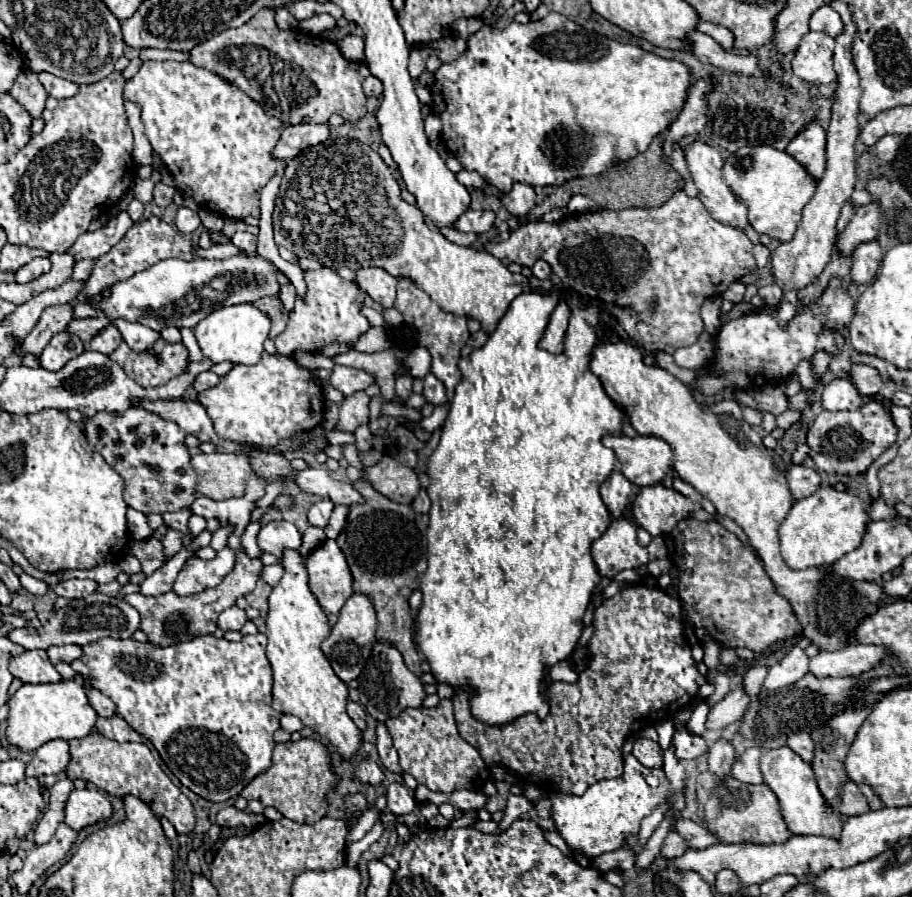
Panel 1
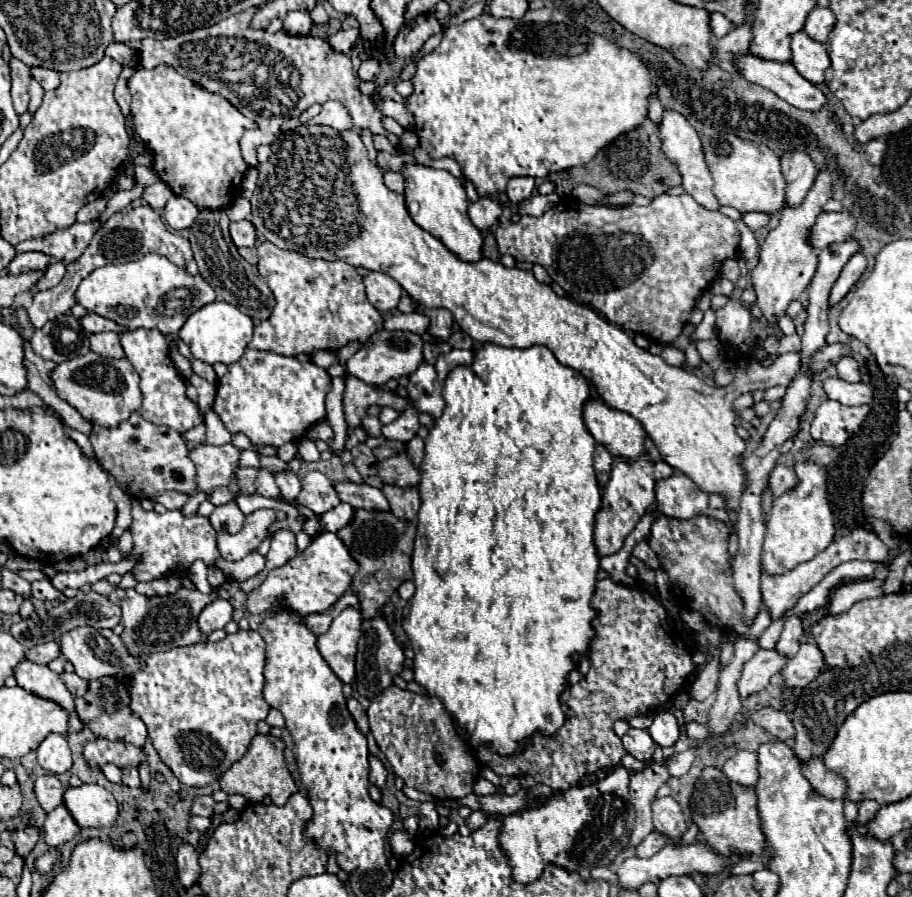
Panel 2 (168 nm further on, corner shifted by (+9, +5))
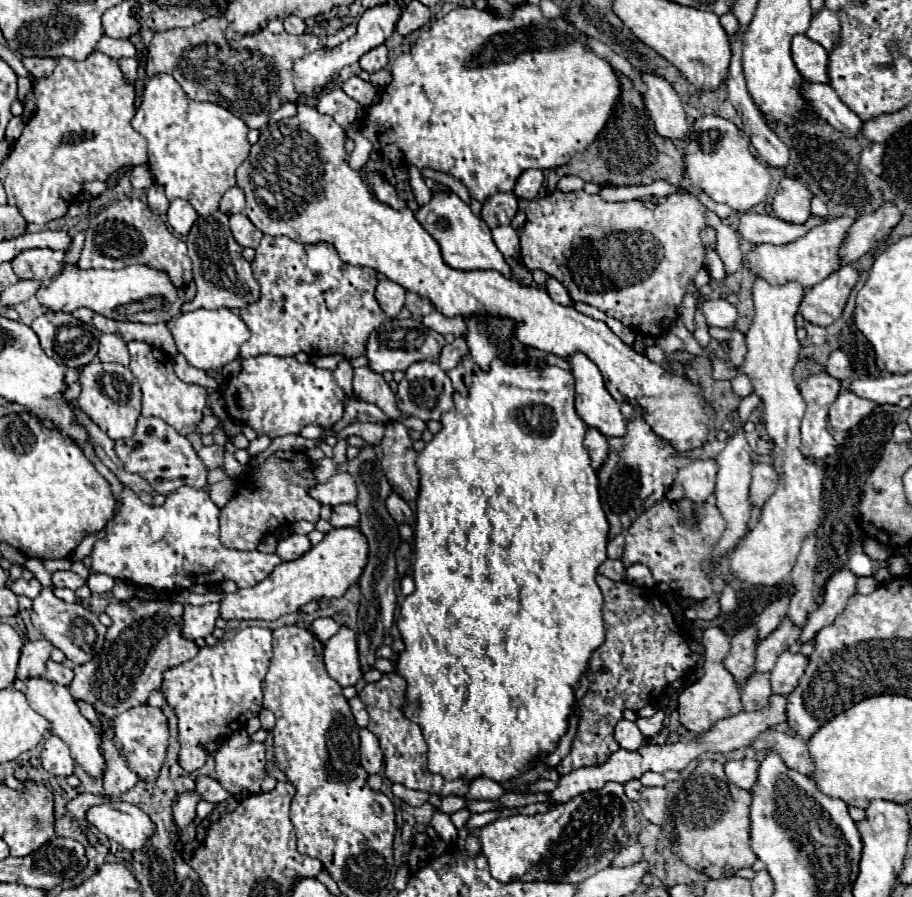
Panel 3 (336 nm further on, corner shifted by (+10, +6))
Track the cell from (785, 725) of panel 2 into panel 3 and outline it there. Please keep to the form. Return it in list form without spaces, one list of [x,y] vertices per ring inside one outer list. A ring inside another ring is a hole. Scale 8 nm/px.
[[[752,672],[748,680],[740,688],[742,692],[742,704],[744,710],[758,710],[768,704],[768,698],[772,696],[770,688],[770,674],[768,672]]]

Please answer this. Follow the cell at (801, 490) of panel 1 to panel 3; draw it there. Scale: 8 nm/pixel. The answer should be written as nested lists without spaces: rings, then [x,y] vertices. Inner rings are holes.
[[[756,464],[752,470],[750,504],[760,508],[776,490],[776,480],[778,480],[778,476],[770,464]]]

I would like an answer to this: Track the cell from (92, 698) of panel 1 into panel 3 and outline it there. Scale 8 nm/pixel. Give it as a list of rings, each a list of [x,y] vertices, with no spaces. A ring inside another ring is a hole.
[[[48,660],[48,664],[46,664],[46,674],[44,674],[42,678],[48,680],[48,682],[56,682],[56,684],[68,686],[68,684],[72,682],[72,678],[74,678],[74,672],[72,672],[70,668],[62,666],[62,664],[56,664],[56,662]]]

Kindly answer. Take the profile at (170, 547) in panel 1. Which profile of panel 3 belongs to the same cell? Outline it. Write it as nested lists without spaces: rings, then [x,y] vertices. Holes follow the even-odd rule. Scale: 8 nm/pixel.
[[[72,570],[70,572],[54,572],[52,582],[54,582],[54,586],[64,586],[64,588],[70,588],[70,590],[76,590],[84,584],[84,580],[78,574],[74,574]]]

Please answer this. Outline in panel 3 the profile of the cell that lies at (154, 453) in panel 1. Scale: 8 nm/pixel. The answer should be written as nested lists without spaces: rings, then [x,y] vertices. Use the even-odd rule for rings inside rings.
[[[140,418],[136,426],[136,434],[128,440],[118,440],[116,442],[116,454],[124,462],[126,472],[140,474],[152,490],[160,494],[170,494],[180,486],[192,486],[192,488],[204,488],[208,470],[198,458],[196,450],[188,442],[186,436],[178,434],[170,424],[166,424],[160,418]],[[158,482],[158,488],[156,488]]]

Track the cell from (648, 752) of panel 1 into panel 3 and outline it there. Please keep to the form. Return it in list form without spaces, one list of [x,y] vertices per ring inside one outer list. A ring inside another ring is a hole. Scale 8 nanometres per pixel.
[[[620,720],[614,728],[614,738],[616,742],[620,744],[620,748],[624,750],[638,750],[642,744],[644,744],[644,736],[640,734],[640,730],[636,728],[634,722],[628,722],[628,720]]]

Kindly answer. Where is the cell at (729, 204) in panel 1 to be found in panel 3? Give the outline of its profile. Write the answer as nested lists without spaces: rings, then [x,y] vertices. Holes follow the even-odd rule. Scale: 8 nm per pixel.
[[[638,70],[638,74],[646,84],[646,92],[642,94],[642,98],[650,118],[654,120],[656,132],[670,140],[684,140],[690,126],[686,122],[686,112],[674,88],[668,84],[668,80],[664,80],[664,76],[642,70]]]

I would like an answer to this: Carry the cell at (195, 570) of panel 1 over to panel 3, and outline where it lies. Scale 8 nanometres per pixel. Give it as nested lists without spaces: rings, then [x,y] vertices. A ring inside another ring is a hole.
[[[300,450],[274,452],[260,466],[252,468],[248,474],[236,482],[236,494],[220,510],[220,540],[226,548],[234,550],[256,550],[260,540],[272,530],[290,526],[298,520],[318,522],[320,502],[308,496],[308,488],[316,484],[312,474],[310,458]]]

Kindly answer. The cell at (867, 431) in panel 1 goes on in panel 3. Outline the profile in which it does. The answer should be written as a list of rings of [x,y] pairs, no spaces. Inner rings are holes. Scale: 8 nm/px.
[[[842,390],[830,406],[830,426],[836,430],[850,430],[862,418],[876,410],[876,402],[864,400],[850,390]]]

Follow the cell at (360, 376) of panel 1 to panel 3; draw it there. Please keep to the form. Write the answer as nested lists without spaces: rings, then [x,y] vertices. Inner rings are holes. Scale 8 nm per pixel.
[[[404,318],[404,320],[386,320],[384,324],[380,324],[380,328],[376,328],[370,338],[368,338],[368,346],[366,346],[366,356],[370,360],[370,368],[374,372],[396,372],[396,370],[406,370],[410,364],[414,362],[438,362],[438,356],[442,352],[446,344],[446,338],[438,332],[432,332],[428,326],[422,324],[422,320],[416,318]]]

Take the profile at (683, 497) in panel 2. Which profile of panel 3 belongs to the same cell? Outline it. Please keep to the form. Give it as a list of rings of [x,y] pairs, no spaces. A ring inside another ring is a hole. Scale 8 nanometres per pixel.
[[[714,458],[694,460],[678,472],[674,484],[684,488],[686,498],[694,502],[706,502],[706,498],[714,492],[716,472],[718,472],[718,464]]]

